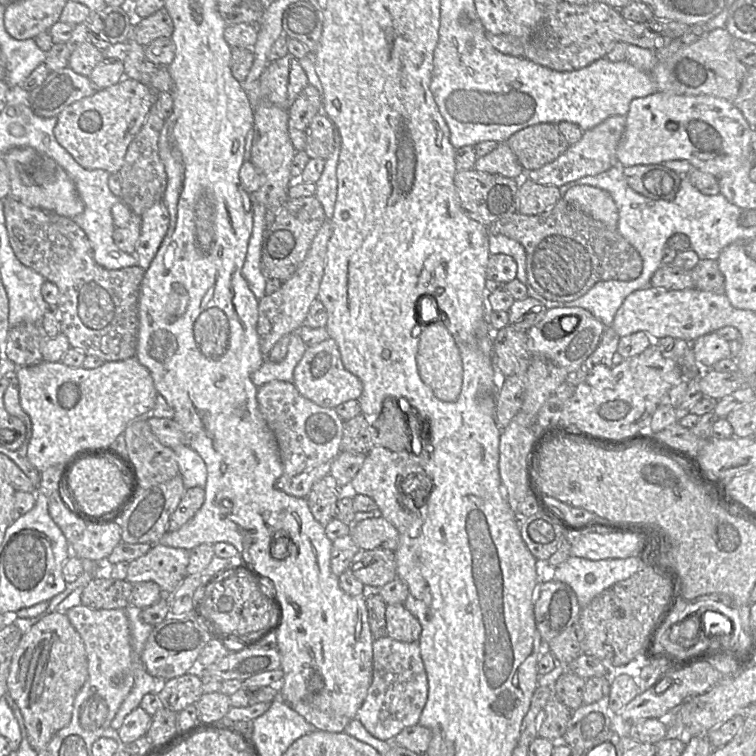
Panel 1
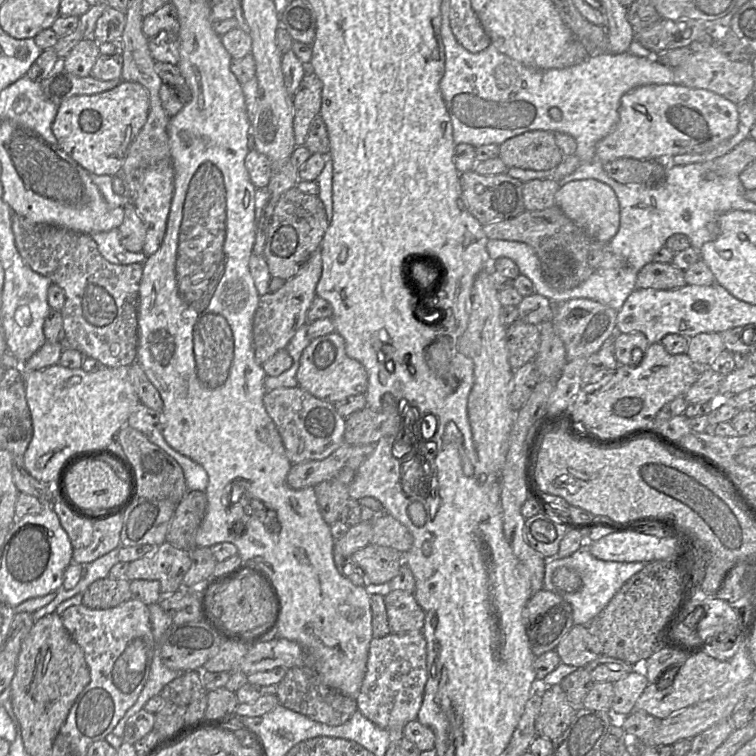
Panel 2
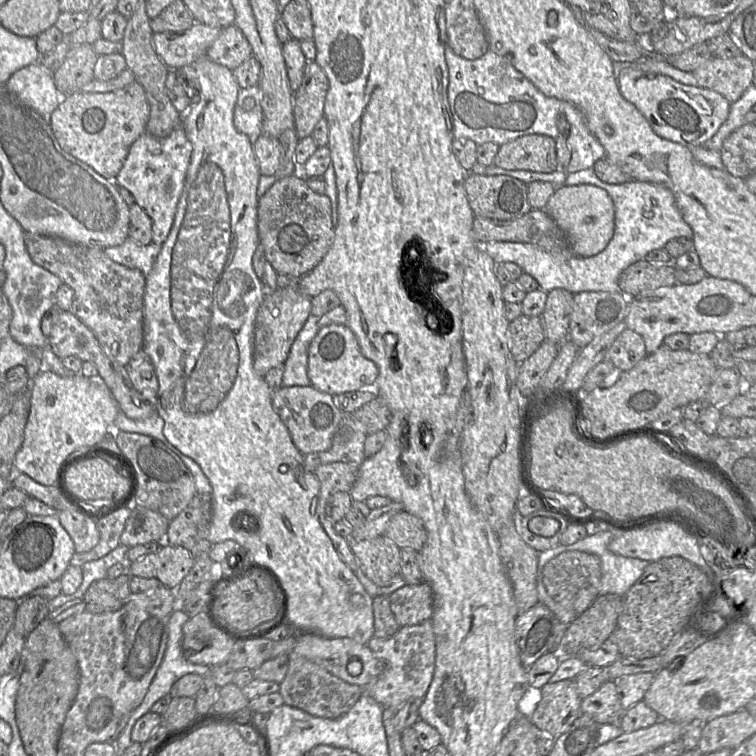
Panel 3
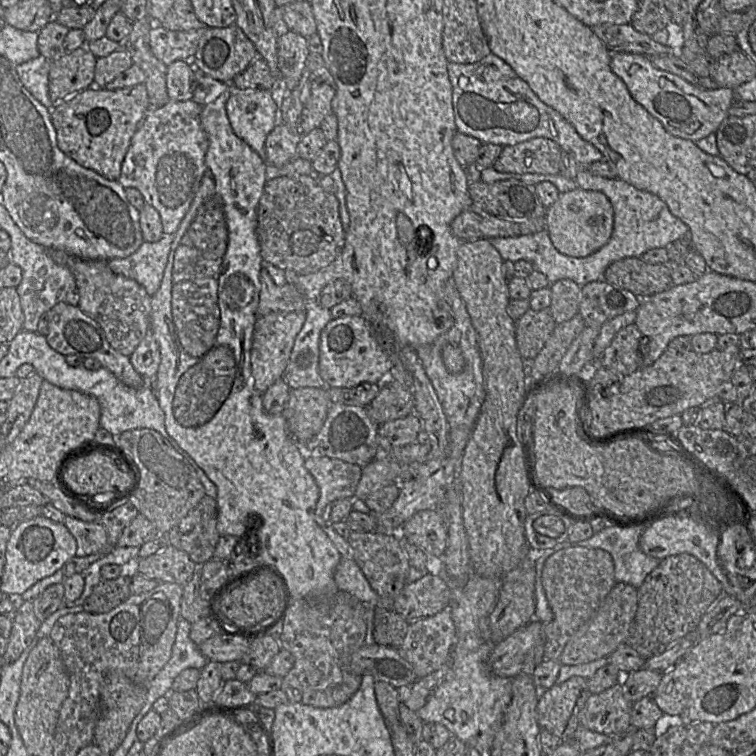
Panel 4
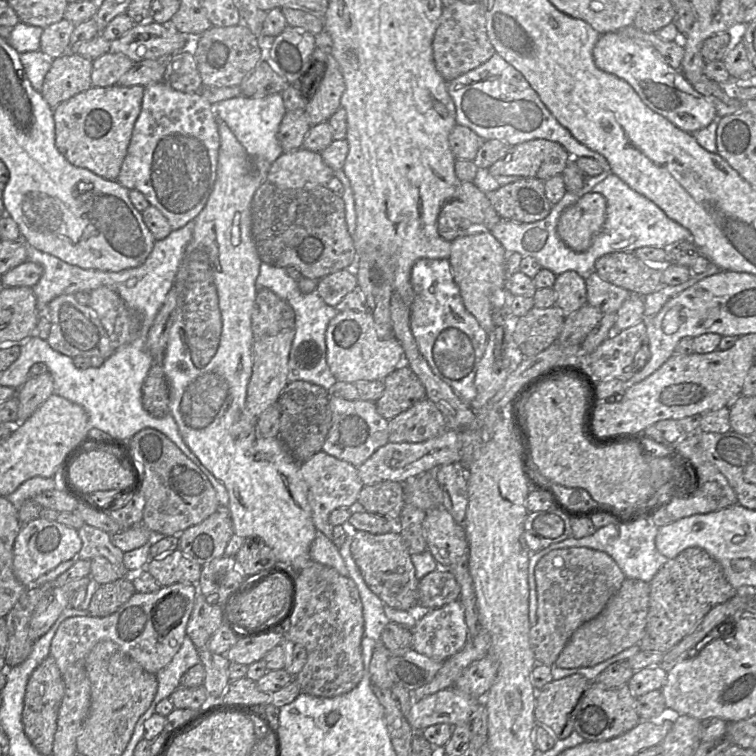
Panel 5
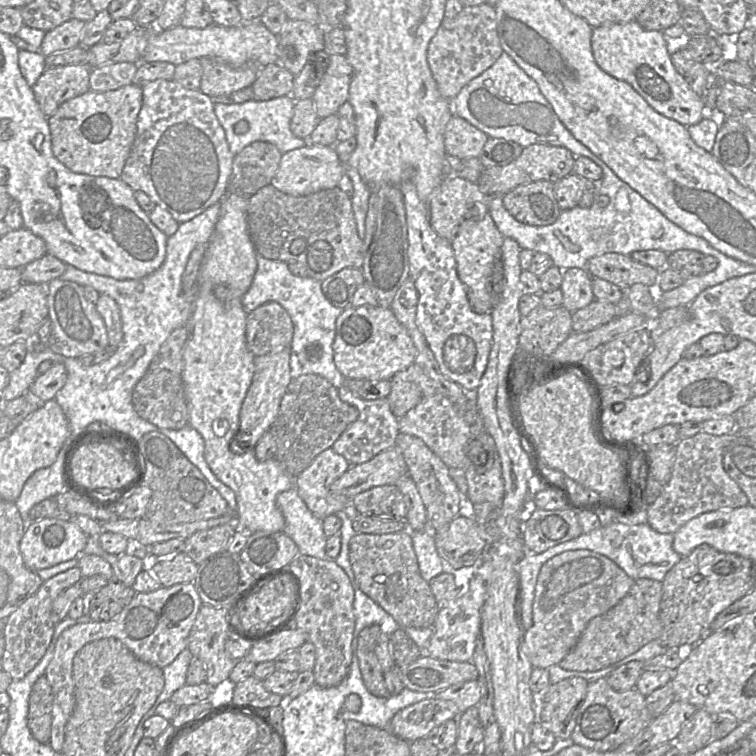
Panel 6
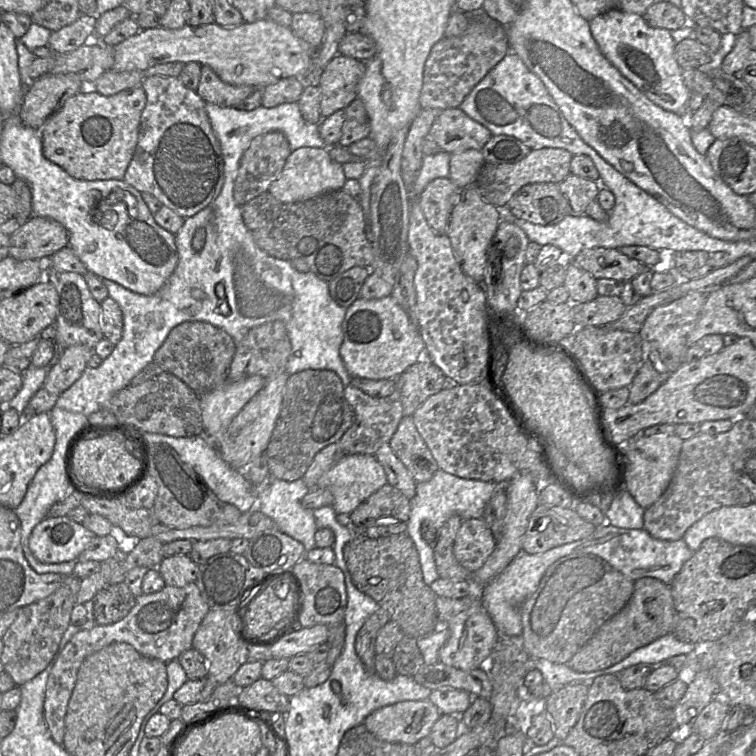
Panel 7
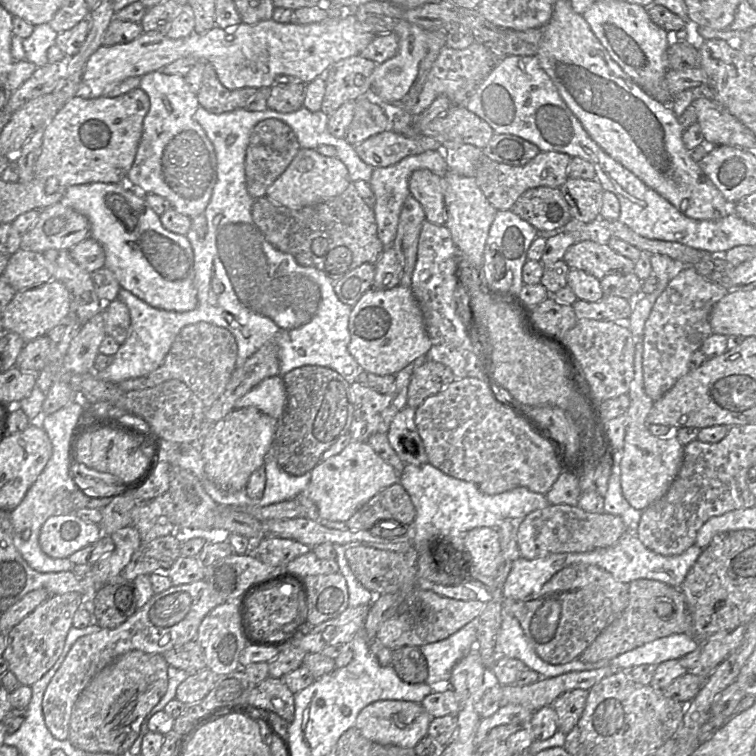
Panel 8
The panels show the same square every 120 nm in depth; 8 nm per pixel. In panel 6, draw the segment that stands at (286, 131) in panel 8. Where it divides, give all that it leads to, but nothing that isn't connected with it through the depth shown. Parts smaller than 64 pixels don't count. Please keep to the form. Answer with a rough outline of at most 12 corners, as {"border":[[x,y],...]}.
{"border":[[264,141],[234,156],[227,193],[269,185],[282,153]]}

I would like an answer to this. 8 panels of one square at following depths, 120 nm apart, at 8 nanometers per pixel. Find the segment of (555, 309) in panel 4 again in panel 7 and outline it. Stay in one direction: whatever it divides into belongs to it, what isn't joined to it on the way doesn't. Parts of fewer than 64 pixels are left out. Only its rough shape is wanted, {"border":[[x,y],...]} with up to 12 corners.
{"border":[[572,262],[563,285],[571,303],[598,296],[597,279]]}

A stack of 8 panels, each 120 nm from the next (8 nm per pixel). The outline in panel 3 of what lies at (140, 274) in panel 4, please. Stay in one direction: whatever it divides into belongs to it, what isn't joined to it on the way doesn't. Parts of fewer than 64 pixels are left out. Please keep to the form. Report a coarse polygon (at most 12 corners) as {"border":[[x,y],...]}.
{"border":[[128,237],[107,247],[112,261],[138,269],[146,277],[161,246],[141,245]]}

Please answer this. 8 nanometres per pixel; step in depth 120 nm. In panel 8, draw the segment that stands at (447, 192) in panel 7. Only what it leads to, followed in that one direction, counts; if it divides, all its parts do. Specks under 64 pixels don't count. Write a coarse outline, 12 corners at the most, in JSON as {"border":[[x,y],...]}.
{"border":[[418,169],[409,178],[410,195],[426,220],[446,222],[441,175]]}

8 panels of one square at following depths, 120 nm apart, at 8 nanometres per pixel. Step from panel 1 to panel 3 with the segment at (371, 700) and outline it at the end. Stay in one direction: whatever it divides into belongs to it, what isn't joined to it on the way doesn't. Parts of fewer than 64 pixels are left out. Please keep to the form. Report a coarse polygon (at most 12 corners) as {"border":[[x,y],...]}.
{"border":[[431,618],[369,648],[387,669],[366,692],[383,708],[423,699],[435,669]]}

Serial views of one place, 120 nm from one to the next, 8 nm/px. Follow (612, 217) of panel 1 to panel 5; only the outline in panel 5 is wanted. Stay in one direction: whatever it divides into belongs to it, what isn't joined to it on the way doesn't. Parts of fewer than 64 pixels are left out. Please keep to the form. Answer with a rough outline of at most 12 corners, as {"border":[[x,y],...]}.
{"border":[[589,192],[561,214],[557,234],[586,251],[601,231],[607,201]]}

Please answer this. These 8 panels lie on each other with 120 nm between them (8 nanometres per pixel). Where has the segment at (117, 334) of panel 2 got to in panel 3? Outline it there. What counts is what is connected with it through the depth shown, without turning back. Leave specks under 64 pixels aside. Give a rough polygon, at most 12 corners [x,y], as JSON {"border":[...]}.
{"border":[[25,232],[31,260],[126,366],[142,349],[146,277],[99,247]]}

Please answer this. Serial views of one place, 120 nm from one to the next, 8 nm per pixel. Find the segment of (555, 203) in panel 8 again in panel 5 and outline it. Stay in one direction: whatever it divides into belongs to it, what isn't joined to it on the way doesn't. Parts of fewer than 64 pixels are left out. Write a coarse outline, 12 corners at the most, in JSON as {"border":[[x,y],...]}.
{"border":[[522,178],[485,194],[501,219],[543,220],[544,181]]}

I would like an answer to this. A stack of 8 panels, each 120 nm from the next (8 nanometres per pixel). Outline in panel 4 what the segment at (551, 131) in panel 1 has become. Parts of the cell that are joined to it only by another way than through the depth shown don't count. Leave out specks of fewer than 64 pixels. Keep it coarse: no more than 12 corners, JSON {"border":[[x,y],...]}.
{"border":[[537,137],[504,146],[498,172],[556,175],[562,149]]}

